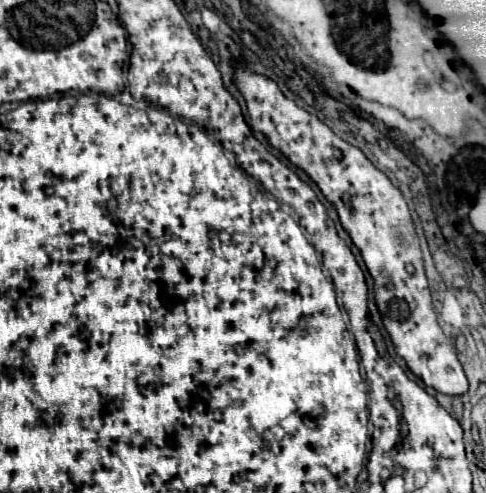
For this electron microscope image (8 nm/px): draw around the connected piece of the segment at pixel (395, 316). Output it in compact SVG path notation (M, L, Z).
M239 65L235 71L235 85L247 101L251 127L263 133L295 167L303 169L317 183L327 201L335 205L343 229L361 251L373 277L375 301L397 355L405 359L407 367L423 379L427 387L445 395L467 393L469 383L457 359L453 341L445 337L437 323L437 313L423 271L419 239L399 187L395 187L357 147L345 143L323 121L287 99L275 81Z

